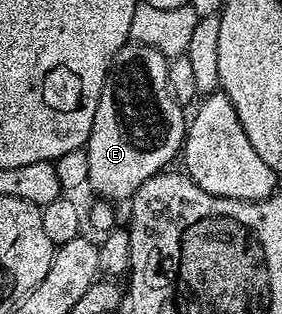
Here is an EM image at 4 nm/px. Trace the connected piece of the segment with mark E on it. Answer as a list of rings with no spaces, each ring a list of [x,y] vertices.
[[[128,42],[115,55],[107,80],[97,102],[97,114],[93,114],[93,130],[89,134],[85,151],[89,158],[87,188],[95,191],[100,201],[130,201],[131,195],[158,172],[164,171],[171,159],[180,155],[183,139],[187,137],[189,116],[180,104],[175,91],[169,86],[168,57],[144,44]]]

